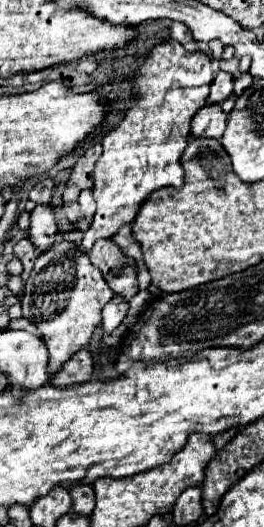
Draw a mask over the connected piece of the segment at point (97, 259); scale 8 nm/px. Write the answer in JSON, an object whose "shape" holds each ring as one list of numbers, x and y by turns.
{"shape":[[101,239,95,243,95,247,89,251,91,263,103,273,107,285,113,289,113,293,123,295,125,301,129,301,137,291,137,265,133,265,133,271,127,267,127,255,111,241]]}

